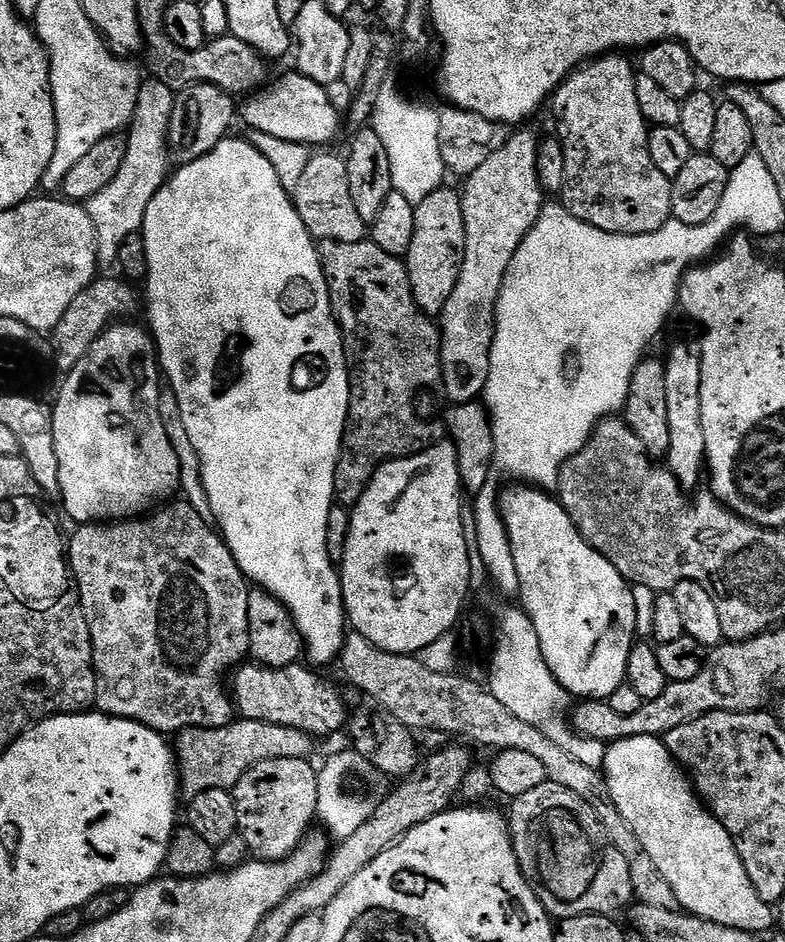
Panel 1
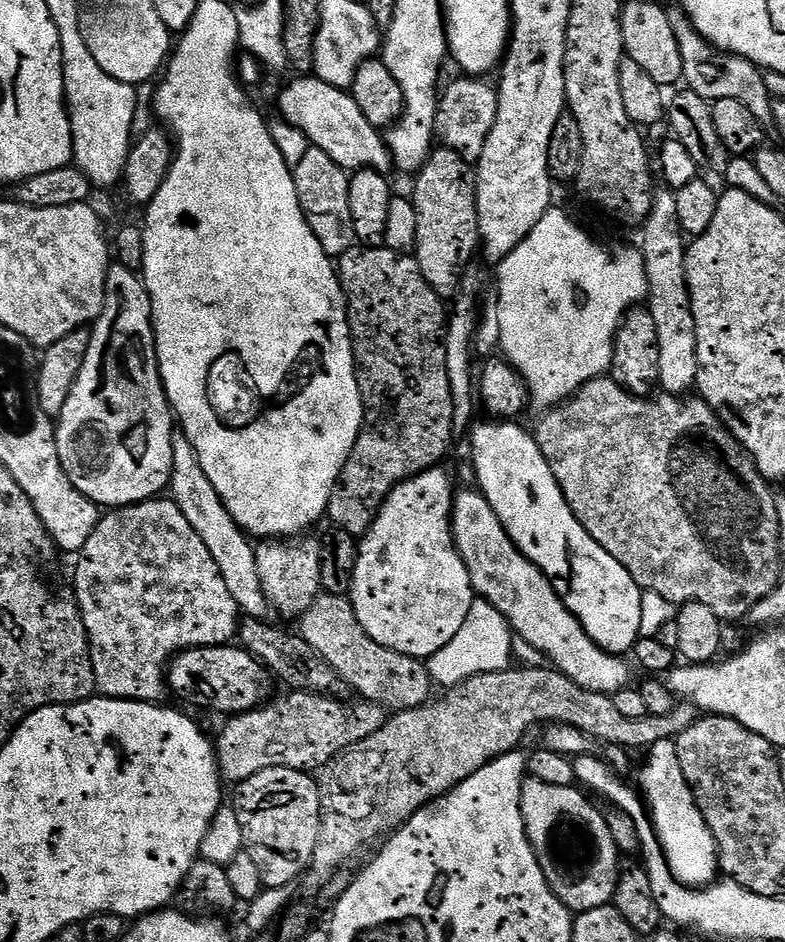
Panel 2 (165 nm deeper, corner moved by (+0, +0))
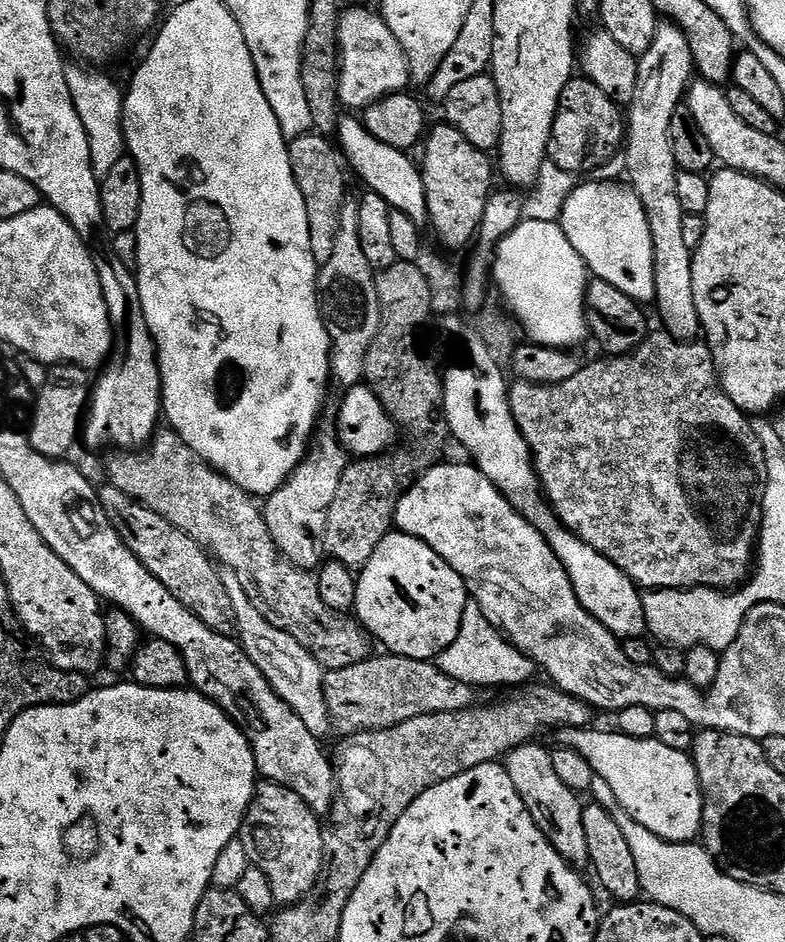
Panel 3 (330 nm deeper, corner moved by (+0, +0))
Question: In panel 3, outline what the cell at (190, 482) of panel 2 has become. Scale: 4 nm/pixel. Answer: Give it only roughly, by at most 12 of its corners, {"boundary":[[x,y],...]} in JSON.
{"boundary":[[232,572],[238,640],[306,730],[327,737],[325,669]]}

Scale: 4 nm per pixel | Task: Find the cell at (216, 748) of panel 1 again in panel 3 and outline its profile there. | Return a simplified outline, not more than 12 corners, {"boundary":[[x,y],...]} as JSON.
{"boundary":[[373,655],[324,674],[344,734],[457,712],[477,689],[431,660]]}

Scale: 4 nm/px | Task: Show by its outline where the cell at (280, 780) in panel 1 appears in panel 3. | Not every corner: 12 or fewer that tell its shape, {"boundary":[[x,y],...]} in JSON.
{"boundary":[[257,783],[238,838],[277,905],[310,895],[324,828],[294,790]]}

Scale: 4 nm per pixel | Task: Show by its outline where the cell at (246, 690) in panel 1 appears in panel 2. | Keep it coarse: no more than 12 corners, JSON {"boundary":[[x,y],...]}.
{"boundary":[[187,648],[166,669],[171,695],[239,714],[273,695],[243,648]]}

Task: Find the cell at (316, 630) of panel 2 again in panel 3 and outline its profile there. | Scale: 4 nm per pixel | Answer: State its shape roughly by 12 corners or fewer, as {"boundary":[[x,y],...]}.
{"boundary":[[171,427],[107,483],[194,538],[320,663],[370,637],[278,550],[261,505]]}

